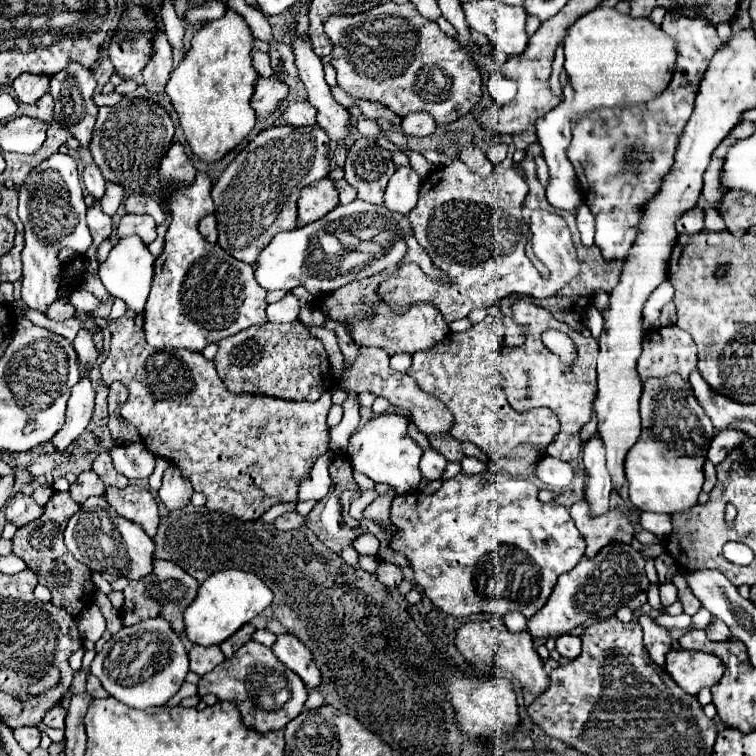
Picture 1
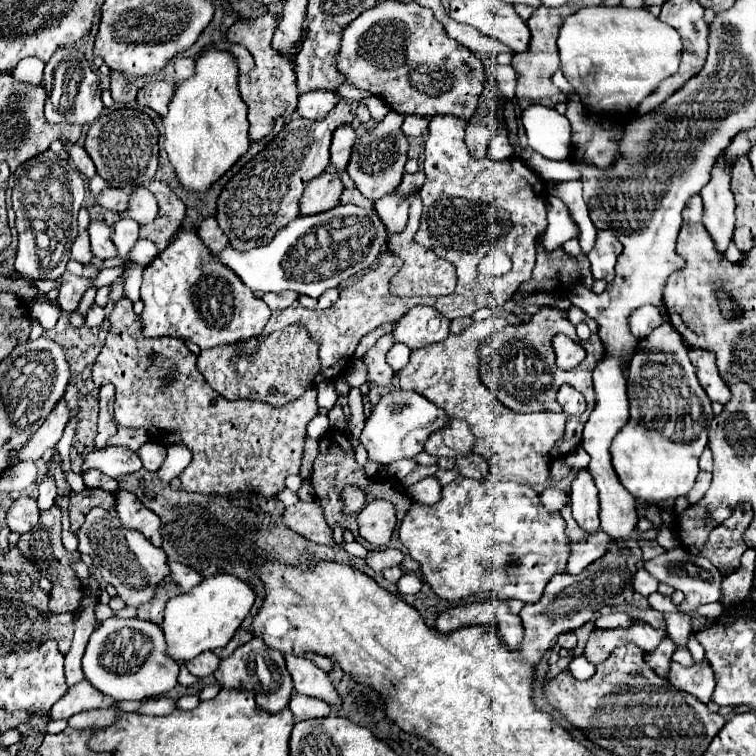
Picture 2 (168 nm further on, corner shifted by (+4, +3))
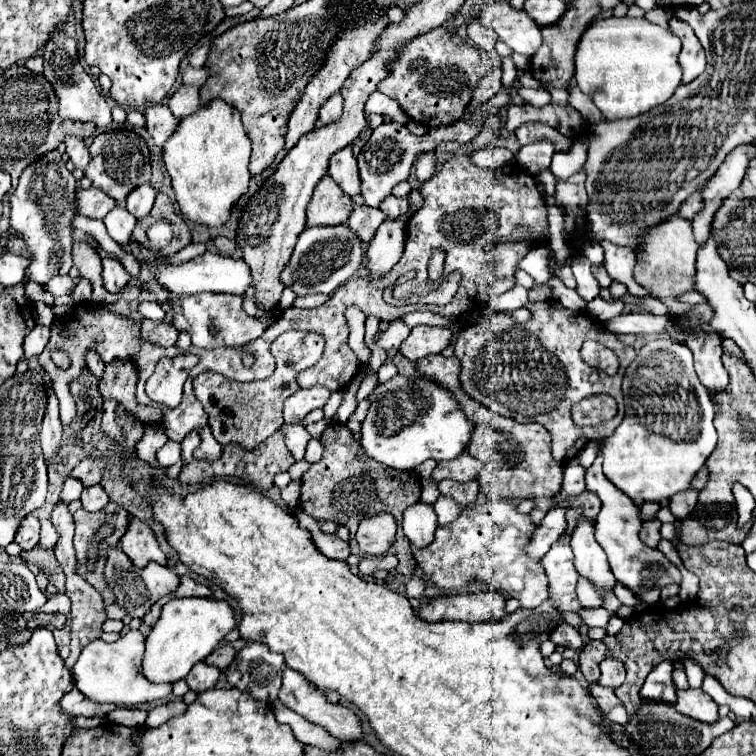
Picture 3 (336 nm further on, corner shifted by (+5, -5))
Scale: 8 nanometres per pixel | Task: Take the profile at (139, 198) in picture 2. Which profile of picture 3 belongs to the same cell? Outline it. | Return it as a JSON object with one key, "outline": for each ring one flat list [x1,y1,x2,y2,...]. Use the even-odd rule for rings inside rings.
{"outline":[[140,185,136,187,128,197,126,197,126,209,136,217,136,219,144,219,150,215,152,205,154,205,154,197,156,191,150,185]]}

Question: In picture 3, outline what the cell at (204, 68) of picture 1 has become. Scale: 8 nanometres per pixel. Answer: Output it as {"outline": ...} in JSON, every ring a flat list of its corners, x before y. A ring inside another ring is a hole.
{"outline":[[212,99,208,101,208,105,200,105,198,111,180,119,178,127,164,143,162,151,164,151,166,171,172,177,172,189,176,193,176,201,180,205,182,215,190,221,210,225,210,227,224,225,230,217,230,207,240,199,242,193,246,193,248,181,250,181,250,171,248,171,250,139,242,127,240,113,232,109,232,105,224,103,222,99]]}

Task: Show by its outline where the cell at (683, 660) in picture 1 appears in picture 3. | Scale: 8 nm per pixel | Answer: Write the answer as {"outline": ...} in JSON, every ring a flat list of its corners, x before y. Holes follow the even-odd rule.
{"outline":[[676,689,676,709,698,721,712,723,718,719,718,705,702,689]]}

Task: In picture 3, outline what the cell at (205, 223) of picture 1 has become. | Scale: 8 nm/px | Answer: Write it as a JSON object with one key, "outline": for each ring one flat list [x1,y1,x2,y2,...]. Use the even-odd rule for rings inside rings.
{"outline":[[216,237,214,239,214,247,216,247,216,251,220,255,232,255,236,251,236,245,230,239,226,239,226,237]]}

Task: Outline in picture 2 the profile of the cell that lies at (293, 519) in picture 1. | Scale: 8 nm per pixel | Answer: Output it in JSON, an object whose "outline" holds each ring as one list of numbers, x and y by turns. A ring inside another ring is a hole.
{"outline":[[299,501,285,509,283,521,289,529,303,535,309,541,315,541,319,545,337,545,333,541,333,531,323,519,323,509,317,501]]}

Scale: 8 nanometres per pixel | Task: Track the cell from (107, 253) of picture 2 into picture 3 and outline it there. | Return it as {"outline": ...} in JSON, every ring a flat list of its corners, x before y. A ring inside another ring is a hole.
{"outline":[[102,257,102,279,108,291,120,291,128,283,130,275,114,257]]}

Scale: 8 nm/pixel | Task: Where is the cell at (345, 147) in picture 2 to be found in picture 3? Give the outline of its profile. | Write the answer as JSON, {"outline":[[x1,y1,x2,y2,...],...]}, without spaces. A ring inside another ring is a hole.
{"outline":[[350,145,332,155,328,175,342,187,342,191,346,195,356,195,360,191,358,165,356,165,356,157,352,155,352,147]]}

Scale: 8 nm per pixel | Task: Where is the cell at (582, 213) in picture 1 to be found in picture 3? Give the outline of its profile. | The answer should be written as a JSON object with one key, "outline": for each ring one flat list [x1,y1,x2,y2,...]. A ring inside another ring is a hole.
{"outline":[[580,135,572,141,574,145,566,153,556,153,550,165,550,171,558,179,568,179,572,177,578,169,582,169,586,161,586,151,588,151,588,137]]}

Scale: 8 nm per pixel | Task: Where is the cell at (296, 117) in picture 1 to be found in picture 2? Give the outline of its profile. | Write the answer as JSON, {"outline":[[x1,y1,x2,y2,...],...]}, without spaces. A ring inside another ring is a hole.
{"outline":[[311,91,299,97,299,115,307,119,321,119,325,117,339,101,335,91]]}

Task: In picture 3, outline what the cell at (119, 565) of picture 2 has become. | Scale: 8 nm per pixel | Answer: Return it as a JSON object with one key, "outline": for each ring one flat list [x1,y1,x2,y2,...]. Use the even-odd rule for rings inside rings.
{"outline":[[108,545,108,555,106,555,106,567,104,567,104,579,108,583,108,587,114,591,116,595,116,603,126,609,128,615,132,617,138,617,142,619,148,609,162,597,174,593,178,589,178,575,174,575,168,567,164,565,158,565,156,561,150,561,148,565,144,567,136,567,132,565,132,561,126,557,126,553,116,545,116,547,110,547]]}

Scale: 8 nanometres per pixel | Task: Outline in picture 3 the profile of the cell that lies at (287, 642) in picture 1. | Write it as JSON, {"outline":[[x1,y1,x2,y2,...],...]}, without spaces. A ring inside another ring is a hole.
{"outline":[[284,669,284,675,282,675,282,689,278,693,278,699,290,707,292,711,304,715,306,719,310,719,312,723,318,723,322,725,326,731,330,731,336,739,340,741,356,741,356,739,362,739,362,729,360,729,360,721,358,717,354,715,354,711,350,711,348,707,344,705,338,705,338,703,330,703,326,699,326,695,314,687,302,673,296,673,294,669]]}

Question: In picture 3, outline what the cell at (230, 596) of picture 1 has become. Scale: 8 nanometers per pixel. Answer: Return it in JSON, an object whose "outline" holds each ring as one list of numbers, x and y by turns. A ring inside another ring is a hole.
{"outline":[[192,597,192,599,172,599,164,605,162,615,158,623,152,627,150,635,146,637,146,653,142,661,142,671,152,683,174,683,178,679,184,679,190,669,198,663,204,661,218,645,220,641,236,627,236,613,232,605,224,599,214,599,214,597]]}

